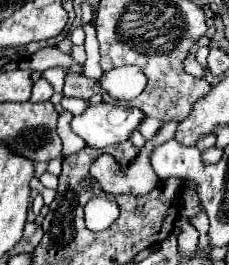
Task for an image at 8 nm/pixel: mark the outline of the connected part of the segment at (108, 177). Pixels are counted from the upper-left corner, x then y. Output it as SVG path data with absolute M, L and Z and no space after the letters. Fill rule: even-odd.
M165 123L161 131L155 135L155 139L145 143L145 147L139 151L135 161L125 171L121 171L121 167L111 155L97 157L91 165L89 177L105 193L115 193L115 195L117 193L131 193L131 195L151 193L159 183L159 177L151 167L151 153L155 147L171 141L175 137L175 129L177 129L177 123Z

